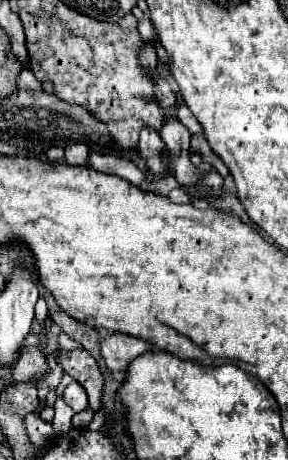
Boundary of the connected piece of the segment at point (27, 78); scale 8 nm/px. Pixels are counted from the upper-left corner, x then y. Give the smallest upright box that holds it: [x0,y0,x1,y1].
[18,68,42,90]

